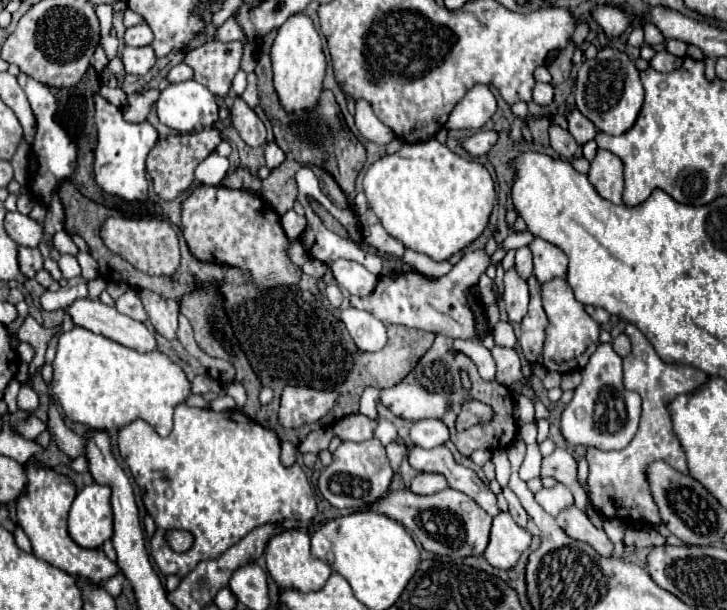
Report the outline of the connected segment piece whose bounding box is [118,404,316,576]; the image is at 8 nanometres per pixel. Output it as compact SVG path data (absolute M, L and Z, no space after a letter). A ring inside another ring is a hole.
M178 404L174 410L174 428L162 438L144 420L134 420L118 434L118 448L128 464L136 484L144 492L144 506L156 522L156 532L150 540L150 552L164 576L186 576L192 564L222 556L230 546L240 542L250 530L268 522L282 522L286 518L310 522L316 514L316 500L312 486L298 464L284 468L280 464L280 440L274 430L268 430L238 410L214 412L208 408L192 408ZM168 530L186 530L194 536L188 552L174 552L166 542Z

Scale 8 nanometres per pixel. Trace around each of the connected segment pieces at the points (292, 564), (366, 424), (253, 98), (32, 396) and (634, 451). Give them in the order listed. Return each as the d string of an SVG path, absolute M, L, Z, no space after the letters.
M284 530L282 534L276 534L266 548L266 564L268 572L282 590L300 590L300 592L316 592L320 590L326 580L330 578L332 570L326 562L314 558L310 554L310 536L302 534L298 530Z
M348 414L346 418L340 418L338 422L334 422L334 434L340 440L364 442L374 438L376 426L378 426L378 420L372 420L364 414Z
M248 74L248 88L246 92L240 96L250 108L258 106L258 92L256 92L256 74Z
M22 386L18 392L18 406L26 412L34 412L38 408L38 396L30 386Z
M626 326L626 336L632 342L632 354L624 358L624 388L640 392L642 396L642 416L640 416L640 428L632 442L624 450L612 450L604 452L598 448L588 448L588 466L590 466L590 492L592 492L592 504L596 510L602 512L602 516L610 518L618 516L618 510L624 504L632 504L636 510L640 510L640 516L648 524L660 524L658 508L654 506L654 500L650 498L650 488L646 482L646 466L654 460L664 460L678 472L688 474L686 466L686 456L684 450L672 430L672 420L668 414L668 402L672 402L678 394L688 394L694 388L702 386L708 380L708 374L694 366L684 366L684 364L668 364L664 362L646 336L634 326Z

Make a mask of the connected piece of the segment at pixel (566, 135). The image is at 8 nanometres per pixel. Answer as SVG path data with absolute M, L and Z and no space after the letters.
M552 122L550 124L550 146L562 156L562 158L572 158L574 156L574 152L578 150L578 144L574 142L574 136L568 132L568 130L564 130L564 128L560 128L556 122Z

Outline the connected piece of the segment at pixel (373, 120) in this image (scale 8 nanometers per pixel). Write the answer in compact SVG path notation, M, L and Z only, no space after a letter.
M358 100L356 102L356 128L358 132L376 144L388 144L390 140L394 140L394 134L390 128L386 128L382 122L378 122L378 118L372 112L370 102L366 100Z

